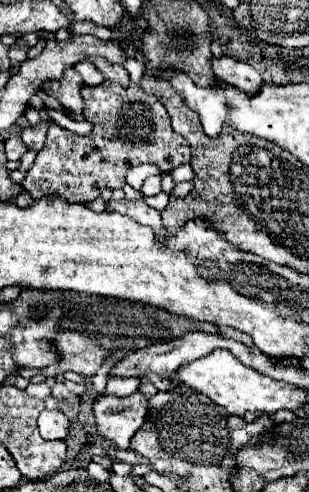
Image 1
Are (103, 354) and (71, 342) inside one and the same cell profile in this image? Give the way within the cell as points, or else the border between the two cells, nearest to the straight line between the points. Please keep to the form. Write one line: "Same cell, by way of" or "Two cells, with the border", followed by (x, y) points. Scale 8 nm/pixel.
Same cell, by way of (87, 343)

